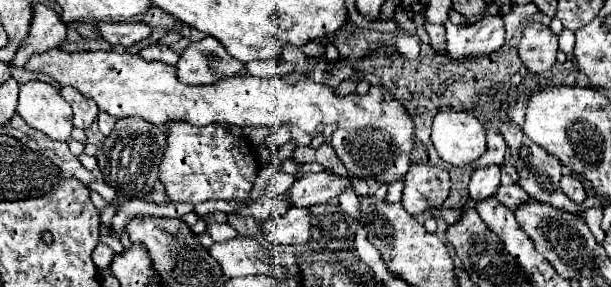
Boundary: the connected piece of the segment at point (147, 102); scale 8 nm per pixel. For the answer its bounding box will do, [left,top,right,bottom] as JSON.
[25,48,413,184]

